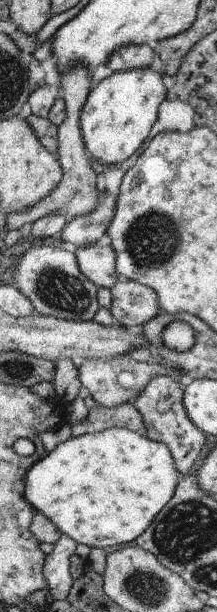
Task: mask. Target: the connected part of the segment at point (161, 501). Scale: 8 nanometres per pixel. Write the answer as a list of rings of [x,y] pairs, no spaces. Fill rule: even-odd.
[[[106,429],[100,433],[86,431],[80,437],[68,439],[58,445],[54,451],[46,453],[26,475],[24,499],[34,507],[36,513],[44,513],[62,535],[78,543],[88,545],[90,549],[102,549],[106,545],[122,545],[134,541],[158,511],[170,501],[178,487],[180,469],[176,467],[172,451],[158,441],[148,439],[142,431],[130,429]]]

